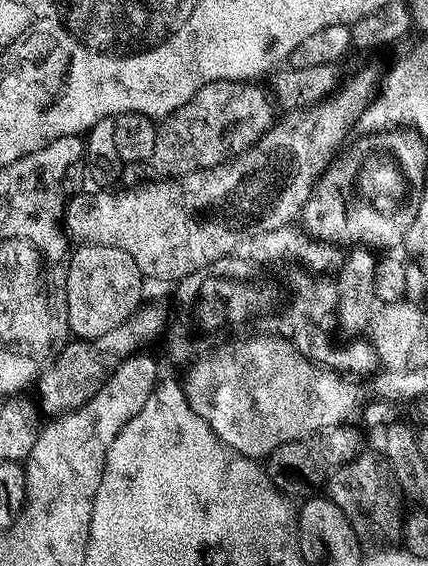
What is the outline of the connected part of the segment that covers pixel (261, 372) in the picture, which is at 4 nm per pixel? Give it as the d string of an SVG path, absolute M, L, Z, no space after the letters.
M254 335L253 340L241 340L238 344L229 344L226 348L214 350L198 359L196 363L188 369L189 372L183 379L183 387L185 389L185 397L191 406L191 410L195 410L195 414L199 414L199 418L203 418L203 422L207 422L207 426L211 426L211 430L215 433L227 447L232 448L241 456L250 458L268 458L273 451L279 446L283 446L287 442L295 442L303 439L304 436L313 436L317 432L324 432L326 428L336 428L346 423L345 419L352 414L357 408L357 388L353 384L348 384L344 375L338 374L326 367L320 367L310 361L307 357L296 349L294 344L290 344L288 340L282 340L277 336Z

